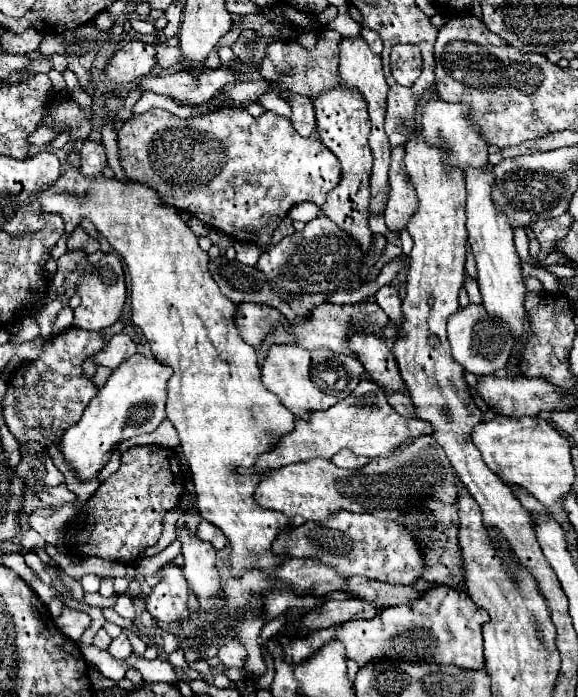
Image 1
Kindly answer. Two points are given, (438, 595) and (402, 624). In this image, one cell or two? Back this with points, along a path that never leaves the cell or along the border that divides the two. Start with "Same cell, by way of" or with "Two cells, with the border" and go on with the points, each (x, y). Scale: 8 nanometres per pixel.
Same cell, by way of (428, 610), (416, 612), (413, 617)

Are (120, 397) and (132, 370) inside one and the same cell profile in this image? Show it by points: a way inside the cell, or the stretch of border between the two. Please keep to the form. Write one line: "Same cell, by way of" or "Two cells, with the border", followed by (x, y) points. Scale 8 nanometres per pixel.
Same cell, by way of (120, 395)

